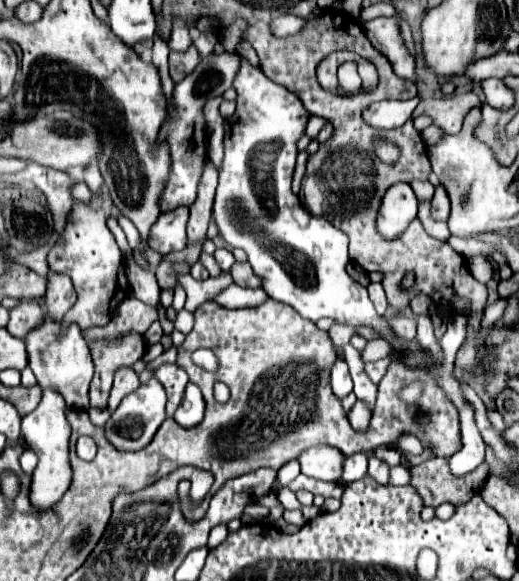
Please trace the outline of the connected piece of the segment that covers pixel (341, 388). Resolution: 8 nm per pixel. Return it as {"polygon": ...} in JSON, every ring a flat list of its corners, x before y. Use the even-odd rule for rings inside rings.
{"polygon":[[338,360,332,370,332,392,342,400,352,392,352,376,344,360]]}

